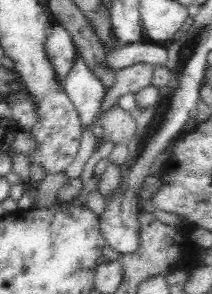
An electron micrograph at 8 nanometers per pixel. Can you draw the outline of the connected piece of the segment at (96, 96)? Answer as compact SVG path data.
M76 45L75 48L77 48L77 57L62 87L74 103L75 109L80 113L82 126L87 129L92 126L93 119L101 107L106 88L91 72L80 54L80 49Z

